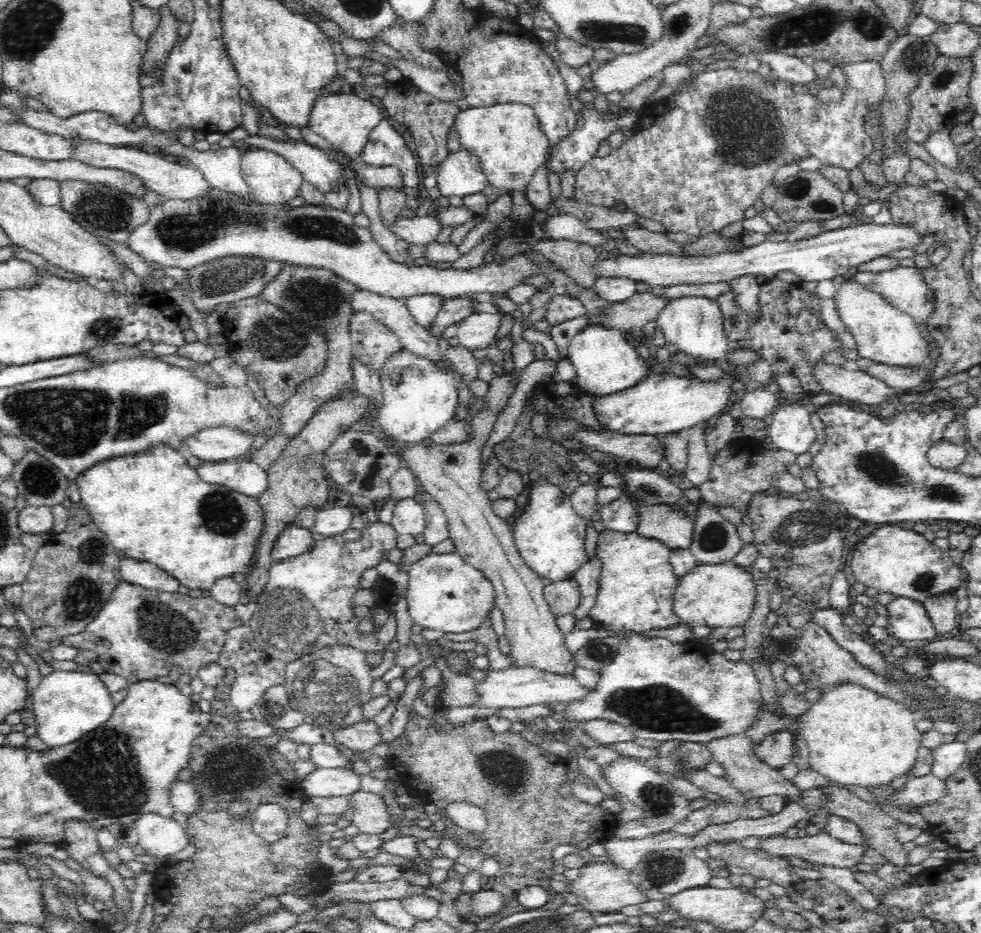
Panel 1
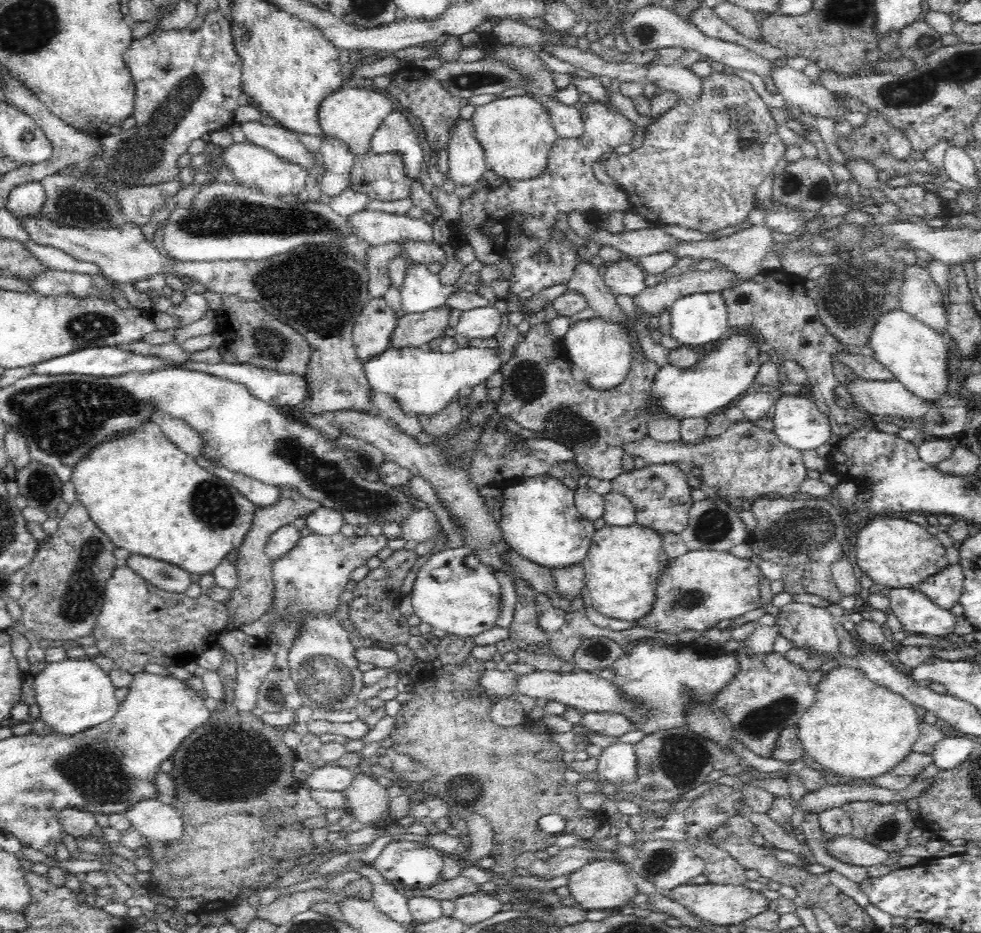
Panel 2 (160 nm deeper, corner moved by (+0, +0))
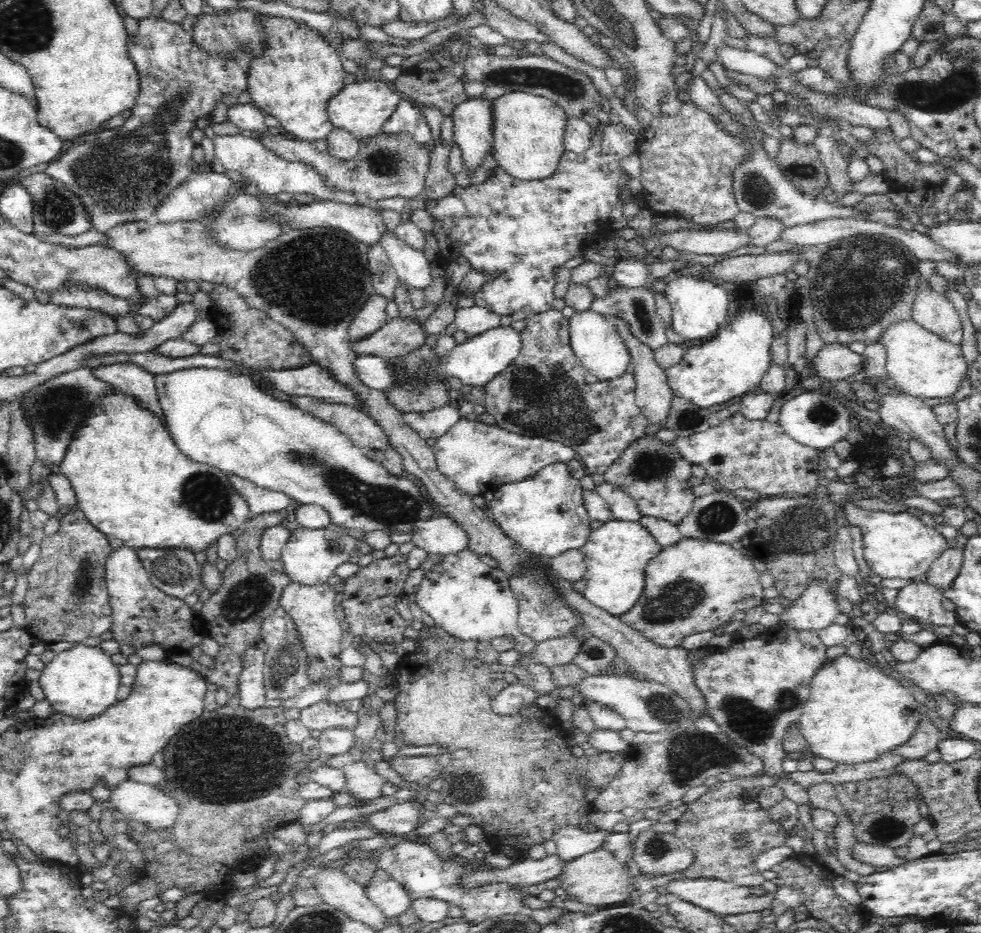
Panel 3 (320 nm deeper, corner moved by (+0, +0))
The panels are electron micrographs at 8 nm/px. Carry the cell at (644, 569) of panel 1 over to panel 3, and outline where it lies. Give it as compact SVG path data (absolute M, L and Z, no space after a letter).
M612 520L590 533L588 542L579 550L586 563L584 590L586 601L614 617L629 614L644 592L646 568L652 558L662 552L663 546L640 522Z

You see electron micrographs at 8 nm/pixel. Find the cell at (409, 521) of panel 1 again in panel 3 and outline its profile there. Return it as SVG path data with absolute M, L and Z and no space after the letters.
M442 512L432 513L426 520L418 522L411 532L411 542L427 554L452 554L468 546L468 537Z

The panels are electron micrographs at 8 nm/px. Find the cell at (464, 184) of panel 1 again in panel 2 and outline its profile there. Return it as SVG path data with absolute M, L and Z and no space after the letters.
M459 119L452 130L448 148L446 180L456 186L470 186L483 179L487 170L486 156L480 143L474 139L472 120Z

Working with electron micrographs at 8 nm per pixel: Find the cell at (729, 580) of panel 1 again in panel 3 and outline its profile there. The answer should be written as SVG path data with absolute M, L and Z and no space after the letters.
M682 538L680 544L663 548L656 558L652 558L645 575L644 592L638 598L637 606L620 618L621 622L659 646L680 647L684 638L726 625L738 610L747 612L751 608L762 607L766 602L764 587L760 585L760 573L754 570L752 559L745 555L744 550L734 549L728 544Z

